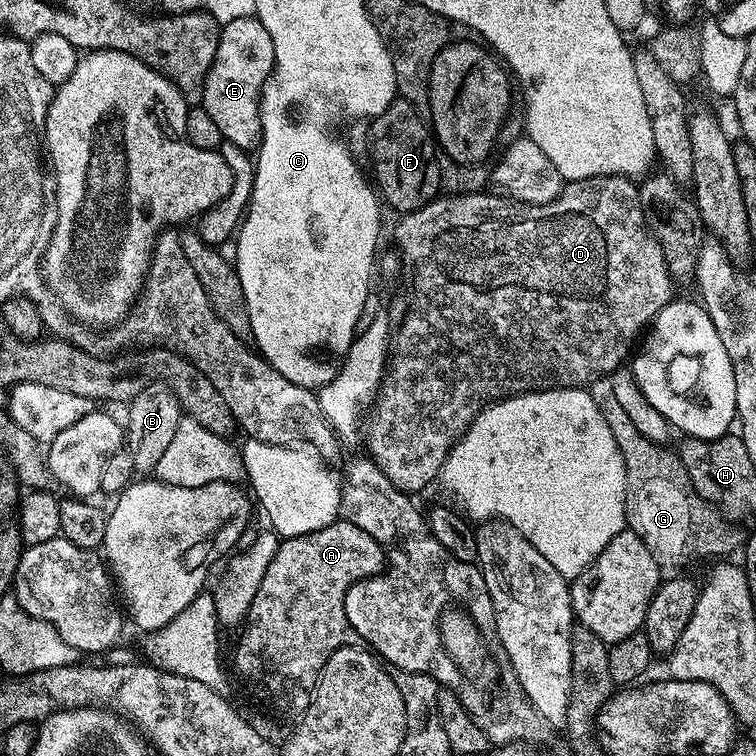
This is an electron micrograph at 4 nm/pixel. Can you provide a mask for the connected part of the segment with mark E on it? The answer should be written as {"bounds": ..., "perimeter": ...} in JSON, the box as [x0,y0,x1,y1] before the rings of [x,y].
{"bounds":[202,15,274,150],"perimeter":[[[255,15],[234,18],[220,29],[214,62],[206,74],[202,111],[236,150],[252,150],[260,143],[260,91],[274,66],[274,42]]]}

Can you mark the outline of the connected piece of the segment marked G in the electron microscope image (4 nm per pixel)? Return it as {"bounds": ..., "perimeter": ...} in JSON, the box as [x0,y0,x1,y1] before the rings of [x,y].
{"bounds":[589,380,742,572],"perimeter":[[[595,380],[589,392],[622,453],[626,468],[625,525],[646,543],[656,564],[663,571],[670,572],[681,569],[678,567],[694,558],[724,558],[735,549],[737,551],[741,547],[742,536],[730,530],[731,525],[716,517],[713,509],[698,496],[679,455],[664,452],[668,450],[638,432],[619,403],[612,380]]]}

